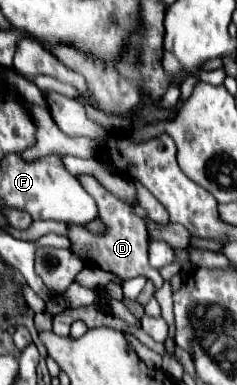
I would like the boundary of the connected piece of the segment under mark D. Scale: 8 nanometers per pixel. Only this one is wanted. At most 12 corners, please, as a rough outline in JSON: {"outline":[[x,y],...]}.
{"outline":[[79,176],[95,196],[107,232],[69,224],[73,252],[127,280],[164,283],[149,266],[143,218],[93,176]]}

